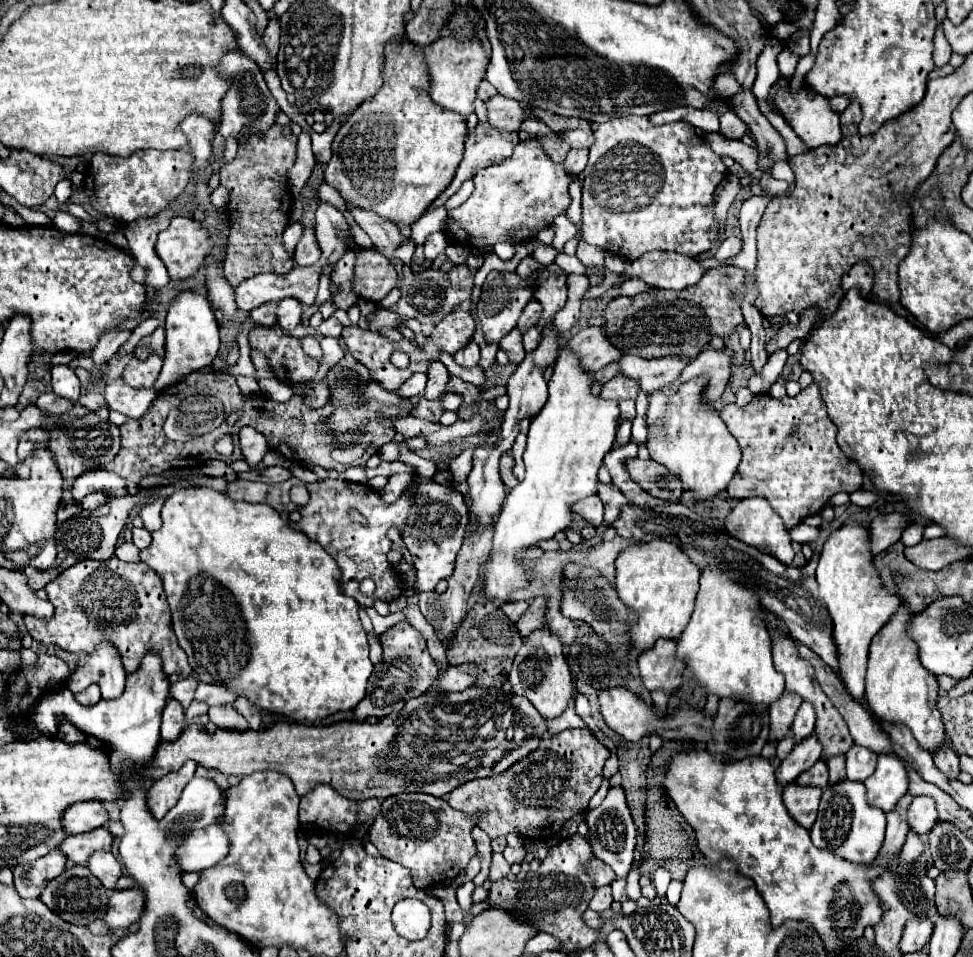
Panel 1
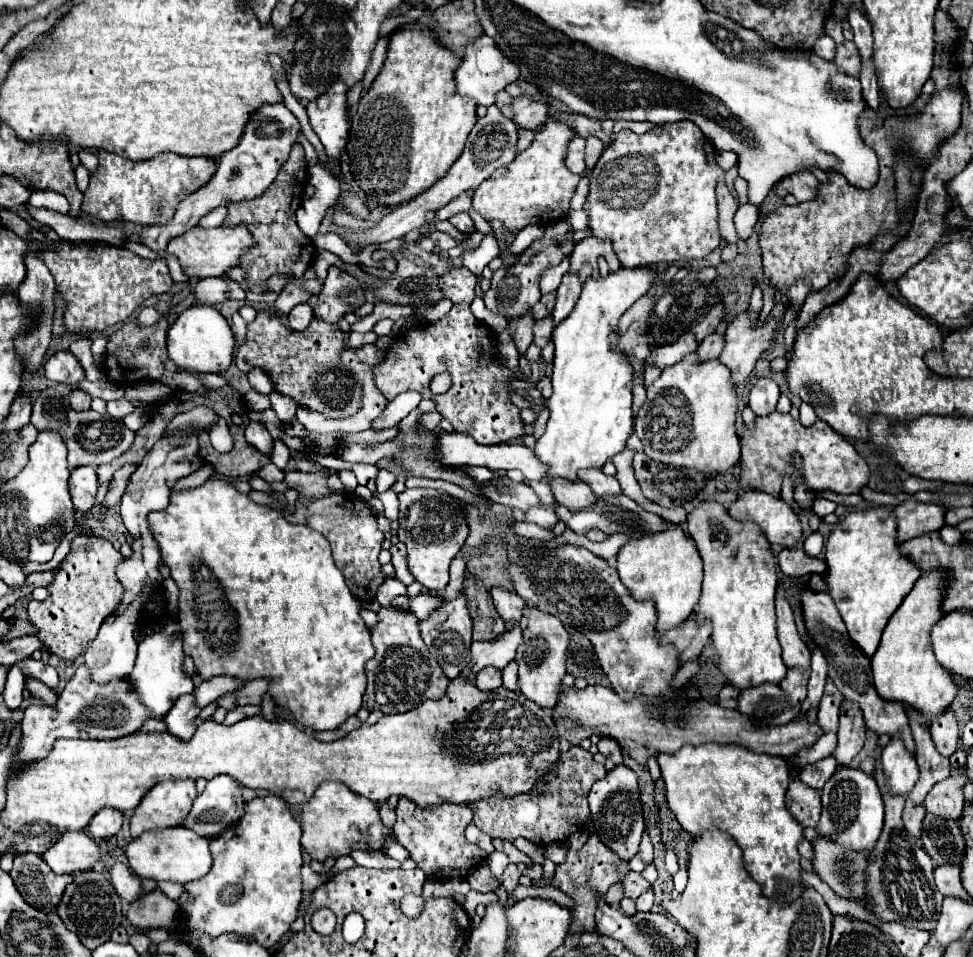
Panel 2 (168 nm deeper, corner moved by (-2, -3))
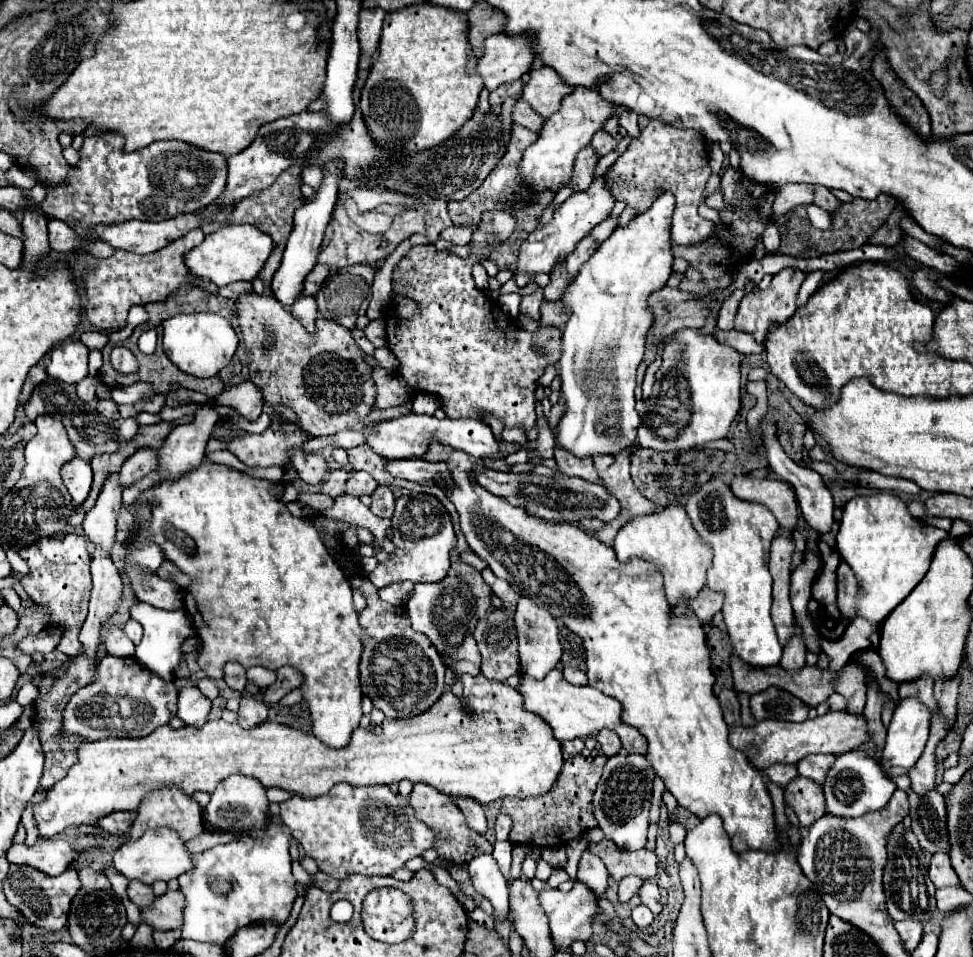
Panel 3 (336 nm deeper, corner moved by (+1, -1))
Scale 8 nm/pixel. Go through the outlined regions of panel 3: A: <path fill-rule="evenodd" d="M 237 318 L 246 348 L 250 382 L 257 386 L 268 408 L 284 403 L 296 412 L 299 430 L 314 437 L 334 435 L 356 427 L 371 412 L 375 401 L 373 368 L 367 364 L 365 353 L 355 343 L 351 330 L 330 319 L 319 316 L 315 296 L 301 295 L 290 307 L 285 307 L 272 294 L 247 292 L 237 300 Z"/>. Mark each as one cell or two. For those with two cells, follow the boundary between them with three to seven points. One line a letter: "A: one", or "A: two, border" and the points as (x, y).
A: two, border (288, 307), (288, 311), (309, 332), (314, 330), (315, 318), (318, 315)

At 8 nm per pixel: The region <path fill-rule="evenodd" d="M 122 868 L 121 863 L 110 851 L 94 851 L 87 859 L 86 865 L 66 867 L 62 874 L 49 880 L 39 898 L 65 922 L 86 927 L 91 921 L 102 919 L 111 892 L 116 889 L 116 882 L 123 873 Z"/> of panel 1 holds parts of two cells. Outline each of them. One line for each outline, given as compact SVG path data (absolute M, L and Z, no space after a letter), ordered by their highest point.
M94 851L86 863L89 871L105 888L113 892L116 882L122 875L123 866L110 851Z
M86 865L66 867L66 870L52 880L41 891L39 898L47 908L59 915L59 918L70 924L87 926L91 921L102 919L111 895L110 889L105 888Z

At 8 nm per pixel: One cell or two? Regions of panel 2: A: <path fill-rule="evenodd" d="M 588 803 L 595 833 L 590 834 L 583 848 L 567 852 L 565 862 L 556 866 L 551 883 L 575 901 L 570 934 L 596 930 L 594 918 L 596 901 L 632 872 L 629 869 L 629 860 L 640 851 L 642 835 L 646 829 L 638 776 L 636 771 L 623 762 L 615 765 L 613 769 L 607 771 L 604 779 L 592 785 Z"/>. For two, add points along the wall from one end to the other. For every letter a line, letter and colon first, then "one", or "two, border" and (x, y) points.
A: two, border (595, 832), (597, 837), (620, 858), (628, 860)

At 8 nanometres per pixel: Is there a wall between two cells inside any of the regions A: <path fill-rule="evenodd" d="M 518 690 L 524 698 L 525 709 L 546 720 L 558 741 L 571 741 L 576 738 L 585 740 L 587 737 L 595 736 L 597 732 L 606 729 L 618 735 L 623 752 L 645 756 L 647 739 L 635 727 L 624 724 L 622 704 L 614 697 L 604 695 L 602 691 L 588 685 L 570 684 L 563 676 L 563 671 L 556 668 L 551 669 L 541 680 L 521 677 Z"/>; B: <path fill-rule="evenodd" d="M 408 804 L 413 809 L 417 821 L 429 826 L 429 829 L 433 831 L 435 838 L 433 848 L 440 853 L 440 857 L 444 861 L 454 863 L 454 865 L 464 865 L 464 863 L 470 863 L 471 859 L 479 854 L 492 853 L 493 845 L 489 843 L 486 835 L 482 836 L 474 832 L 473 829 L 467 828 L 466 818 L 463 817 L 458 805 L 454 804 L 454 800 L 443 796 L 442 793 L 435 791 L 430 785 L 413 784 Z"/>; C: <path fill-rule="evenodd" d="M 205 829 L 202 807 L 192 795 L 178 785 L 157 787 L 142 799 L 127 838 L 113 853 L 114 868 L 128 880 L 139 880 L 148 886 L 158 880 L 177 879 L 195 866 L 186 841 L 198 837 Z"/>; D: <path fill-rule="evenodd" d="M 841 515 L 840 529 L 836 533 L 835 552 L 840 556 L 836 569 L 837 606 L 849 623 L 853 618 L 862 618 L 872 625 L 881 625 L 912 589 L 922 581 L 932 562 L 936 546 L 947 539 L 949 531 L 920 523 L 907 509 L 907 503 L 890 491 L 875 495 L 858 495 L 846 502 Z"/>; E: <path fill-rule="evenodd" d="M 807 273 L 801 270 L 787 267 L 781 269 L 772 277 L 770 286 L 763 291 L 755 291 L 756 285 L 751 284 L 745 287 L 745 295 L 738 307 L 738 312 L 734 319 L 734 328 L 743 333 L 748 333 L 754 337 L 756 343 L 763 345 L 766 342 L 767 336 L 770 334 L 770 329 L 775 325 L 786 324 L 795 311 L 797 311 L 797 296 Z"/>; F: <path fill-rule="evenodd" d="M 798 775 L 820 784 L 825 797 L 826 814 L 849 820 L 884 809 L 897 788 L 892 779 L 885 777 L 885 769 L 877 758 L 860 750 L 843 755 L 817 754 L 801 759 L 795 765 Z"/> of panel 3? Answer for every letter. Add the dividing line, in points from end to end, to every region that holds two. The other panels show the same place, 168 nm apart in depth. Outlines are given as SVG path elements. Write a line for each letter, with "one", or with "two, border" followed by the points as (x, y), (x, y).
A: one
B: one
C: two, border (127, 838), (135, 839), (148, 828), (164, 825), (175, 829), (185, 841)
D: two, border (841, 560), (847, 564), (853, 573), (856, 584), (853, 605), (855, 617)
E: one
F: two, border (836, 756), (825, 774), (822, 785)

